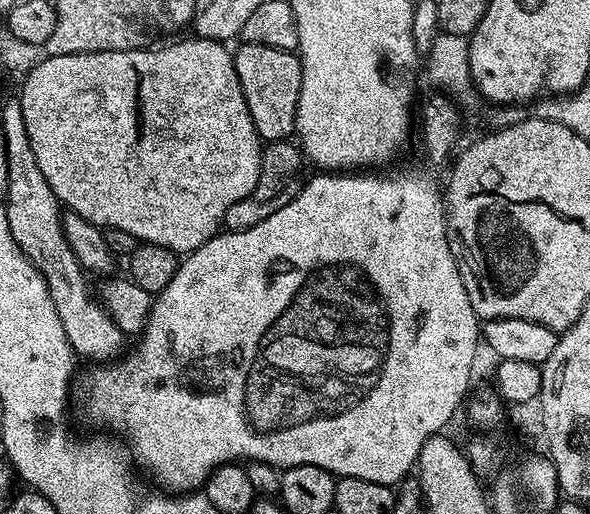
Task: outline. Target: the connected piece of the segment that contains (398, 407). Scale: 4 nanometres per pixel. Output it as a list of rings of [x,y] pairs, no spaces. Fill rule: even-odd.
[[[399,172],[395,180],[391,176],[375,176],[379,174],[315,174],[315,176],[304,183],[303,189],[289,202],[289,206],[281,206],[277,214],[269,214],[265,222],[257,222],[257,226],[246,228],[240,232],[220,231],[219,235],[213,237],[209,242],[205,242],[196,252],[186,253],[179,261],[177,274],[173,274],[173,280],[165,290],[161,290],[152,299],[151,313],[147,319],[147,325],[142,335],[138,337],[135,349],[131,353],[128,351],[122,358],[114,362],[99,362],[96,368],[91,368],[83,377],[78,377],[77,383],[73,388],[73,396],[79,399],[79,404],[83,407],[83,412],[95,424],[104,424],[112,433],[124,432],[127,435],[126,443],[133,457],[134,463],[140,469],[144,468],[153,479],[156,480],[160,489],[166,490],[171,494],[191,494],[196,490],[202,489],[206,485],[209,474],[222,464],[242,461],[242,456],[247,456],[248,461],[256,460],[266,464],[274,464],[280,469],[292,468],[293,466],[321,466],[321,470],[329,470],[332,476],[352,476],[353,478],[365,478],[365,482],[377,482],[395,486],[395,483],[406,474],[407,471],[414,469],[419,463],[421,446],[431,436],[440,435],[443,428],[455,416],[455,411],[464,407],[468,399],[467,387],[471,384],[471,367],[475,364],[475,351],[481,348],[481,318],[473,310],[473,302],[469,302],[469,294],[465,290],[465,282],[461,282],[461,274],[457,262],[453,258],[453,250],[449,246],[447,237],[447,221],[445,219],[445,196],[441,191],[441,184],[434,180],[427,172]]]

